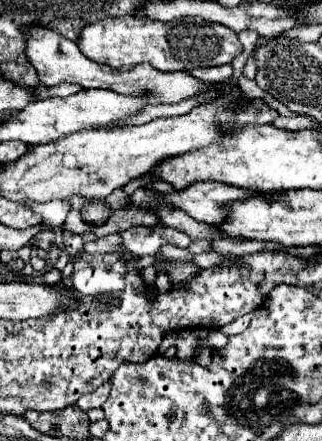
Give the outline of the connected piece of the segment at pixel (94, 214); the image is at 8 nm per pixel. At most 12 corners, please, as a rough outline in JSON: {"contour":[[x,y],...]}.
{"contour":[[86,199],[82,221],[94,227],[112,217],[106,199]]}

